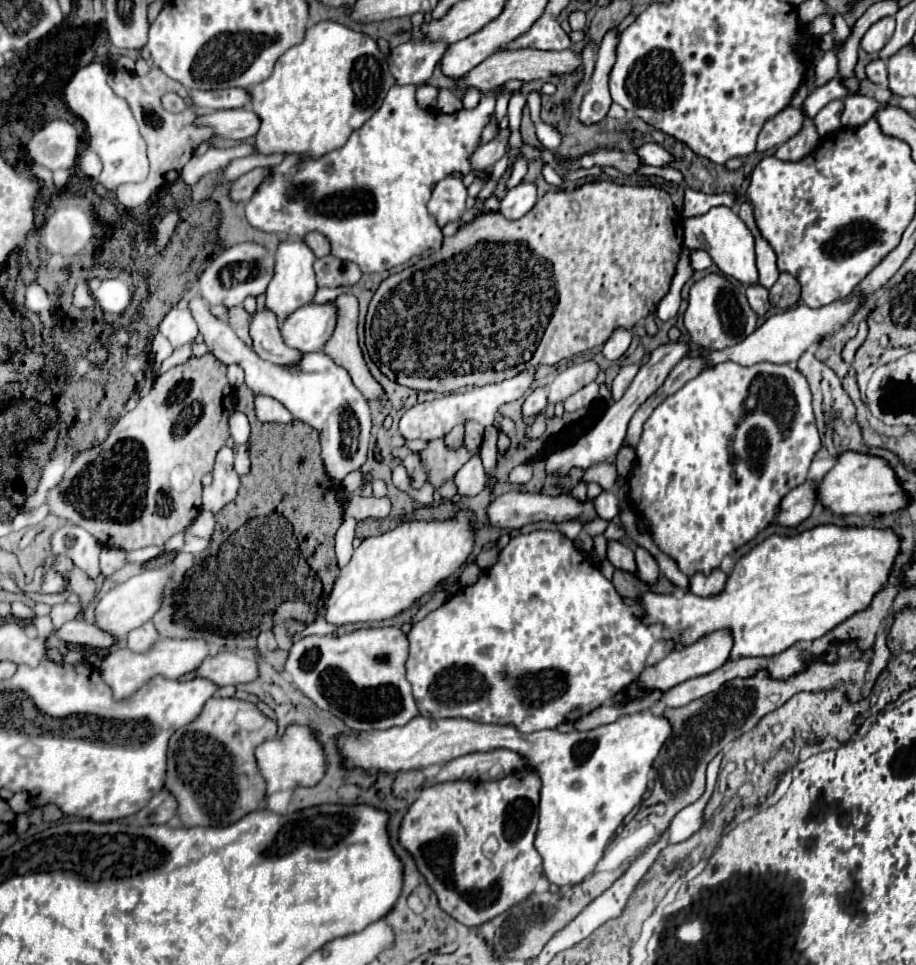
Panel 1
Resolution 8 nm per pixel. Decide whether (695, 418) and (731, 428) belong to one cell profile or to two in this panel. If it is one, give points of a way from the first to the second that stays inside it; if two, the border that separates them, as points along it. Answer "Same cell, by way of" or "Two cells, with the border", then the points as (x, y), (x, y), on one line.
Same cell, by way of (701, 417)

